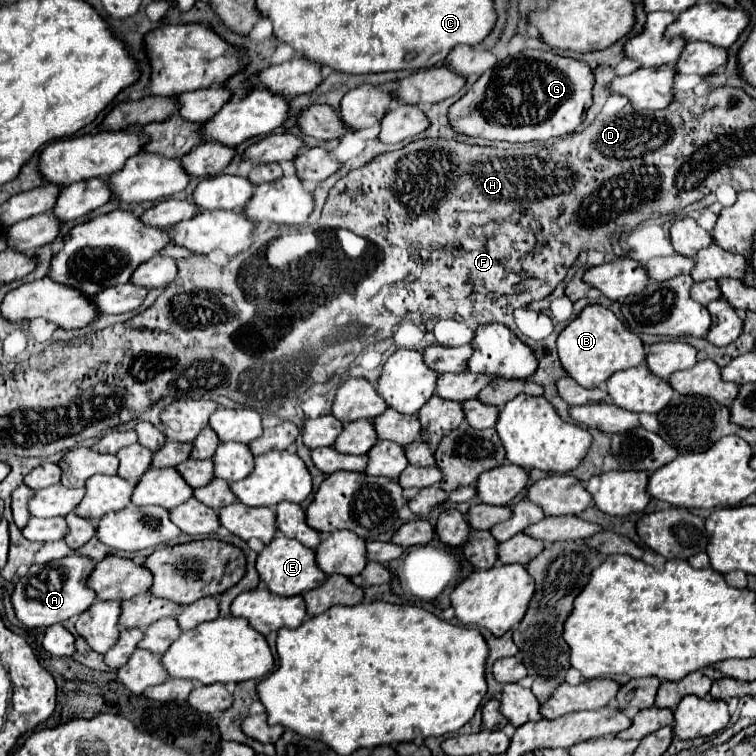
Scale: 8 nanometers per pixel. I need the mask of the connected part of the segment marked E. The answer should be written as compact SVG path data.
M275 535L275 539L259 551L255 569L259 573L259 579L267 585L267 589L279 597L299 595L325 581L323 571L315 565L315 553L311 549L307 549L305 545L301 545L299 541L289 539L285 535Z

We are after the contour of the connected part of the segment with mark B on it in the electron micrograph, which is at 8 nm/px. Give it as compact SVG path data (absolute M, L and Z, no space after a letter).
M601 305L585 307L575 321L571 321L557 339L559 361L565 373L581 387L601 387L615 371L637 367L645 361L645 347L633 331L629 331L609 309Z

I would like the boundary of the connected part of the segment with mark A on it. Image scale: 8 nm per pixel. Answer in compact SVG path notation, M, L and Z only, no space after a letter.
M71 553L69 557L63 557L59 561L51 561L47 565L31 565L27 575L21 577L15 583L15 589L11 593L11 605L15 609L17 619L25 627L49 627L55 623L63 623L69 617L81 615L87 607L97 601L93 591L85 587L85 579L91 575L93 565L89 563L89 557Z

